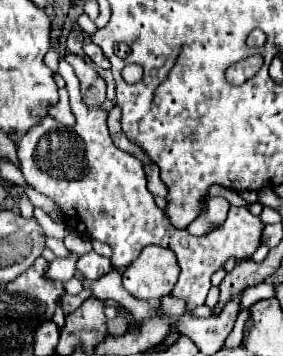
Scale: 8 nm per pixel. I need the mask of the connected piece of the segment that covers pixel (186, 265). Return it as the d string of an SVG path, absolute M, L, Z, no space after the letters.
M63 54L59 60L59 70L57 70L65 82L67 82L67 92L69 92L69 100L71 100L71 110L75 114L77 124L73 128L61 126L57 120L53 120L51 116L43 118L43 122L39 122L39 126L33 126L23 138L19 138L19 162L21 162L21 170L23 176L27 180L29 186L33 186L37 192L45 194L47 198L51 198L59 208L61 214L65 216L65 220L83 236L105 242L113 248L113 260L115 262L133 262L141 248L149 246L149 244L157 244L163 248L169 248L175 252L181 274L179 274L179 282L175 284L175 290L171 294L187 300L187 308L193 310L195 306L201 306L207 298L209 292L209 284L211 284L211 274L219 268L225 266L225 262L233 256L239 258L251 258L253 252L257 250L257 246L261 244L261 230L263 224L259 220L259 216L253 216L247 208L235 208L231 206L227 220L213 228L211 232L203 234L203 236L191 236L187 230L175 228L167 214L163 210L157 208L153 194L147 190L147 176L145 176L145 166L141 164L141 160L137 160L135 156L119 150L109 136L107 130L107 112L101 108L87 108L81 100L81 92L79 92L79 80L75 76L75 72L71 70L71 66L65 62Z

